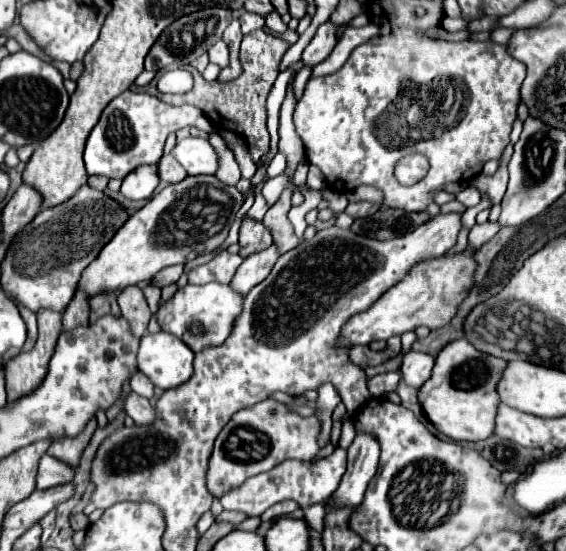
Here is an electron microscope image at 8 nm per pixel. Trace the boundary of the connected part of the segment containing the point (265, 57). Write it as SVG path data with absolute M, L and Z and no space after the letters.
M255 30L243 36L241 42L241 52L239 52L239 60L241 60L241 76L237 80L225 82L221 84L221 80L205 80L193 66L185 66L193 78L195 78L195 86L193 90L185 92L185 94L161 94L157 90L157 80L159 76L165 74L165 70L159 70L155 80L151 84L147 84L143 90L157 96L159 100L179 106L179 104L195 104L197 108L201 108L205 112L205 116L209 118L209 122L217 128L217 130L229 130L237 136L241 136L249 148L251 148L251 158L257 162L261 160L261 156L269 150L269 130L267 130L267 96L269 90L273 88L273 82L279 76L279 64L285 56L285 52L289 50L289 42L285 42L283 38L267 32L267 30Z

